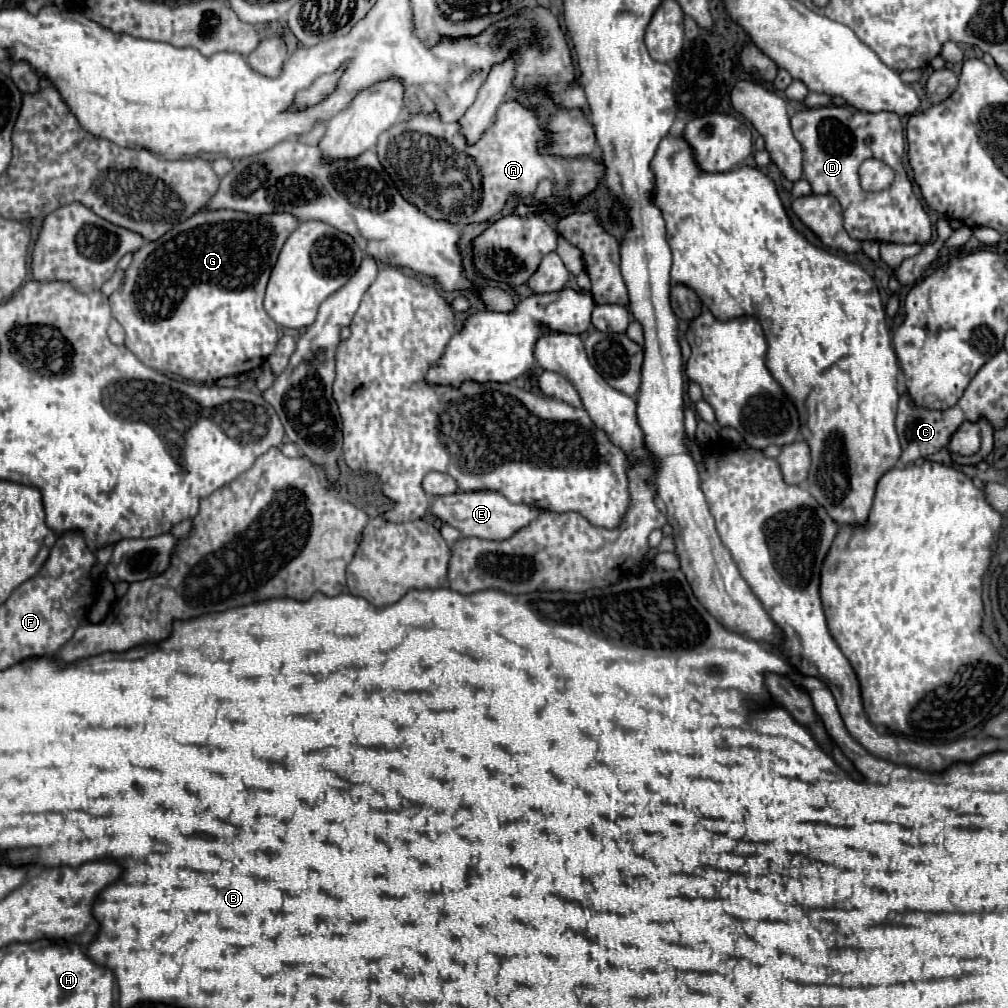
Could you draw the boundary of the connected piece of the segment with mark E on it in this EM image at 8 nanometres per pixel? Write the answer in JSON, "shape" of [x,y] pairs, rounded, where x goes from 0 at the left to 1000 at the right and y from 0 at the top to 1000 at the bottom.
{"shape":[[[453,487],[449,491],[432,493],[428,499],[428,507],[439,519],[453,523],[461,533],[475,533],[487,537],[505,535],[507,531],[511,531],[511,527],[523,523],[537,509],[537,505],[527,501],[511,501],[501,491],[495,491],[493,487],[467,487],[467,489]]]}

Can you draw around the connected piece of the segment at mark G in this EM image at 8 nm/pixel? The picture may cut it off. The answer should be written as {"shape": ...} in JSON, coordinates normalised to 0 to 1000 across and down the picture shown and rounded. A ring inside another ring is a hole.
{"shape":[[[229,207],[197,209],[174,223],[156,239],[134,249],[120,285],[108,295],[112,314],[124,326],[124,344],[146,364],[174,370],[195,380],[213,380],[223,372],[237,372],[257,364],[273,346],[275,320],[261,307],[267,271],[283,237],[297,225],[297,217],[285,211],[247,213]]]}

